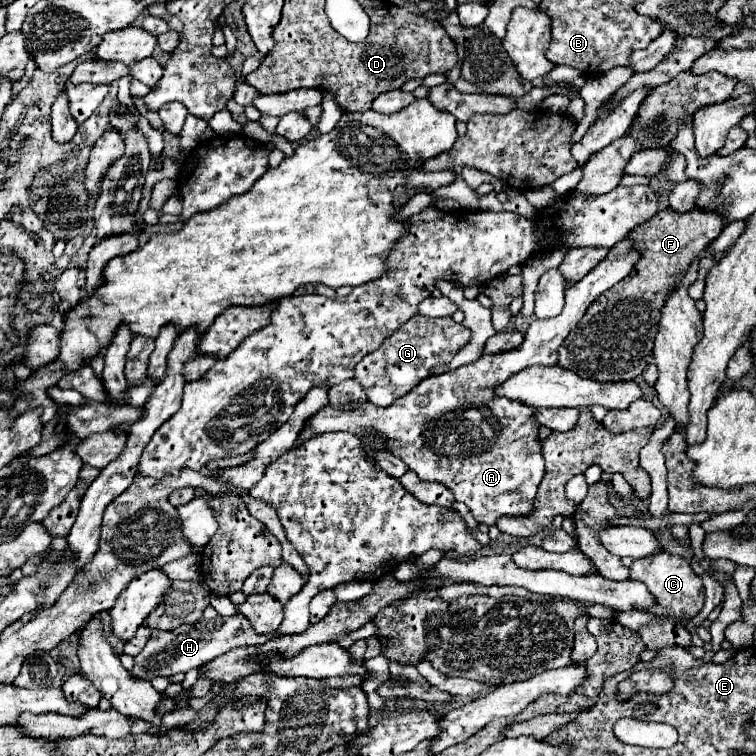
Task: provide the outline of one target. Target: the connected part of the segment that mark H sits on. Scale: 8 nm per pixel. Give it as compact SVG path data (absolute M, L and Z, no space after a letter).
M233 614L233 616L215 616L213 620L199 620L195 624L185 624L179 626L171 632L165 630L153 630L151 640L145 644L143 652L135 656L135 666L131 668L131 676L135 680L147 680L151 682L157 676L173 676L177 672L189 672L193 668L201 668L205 662L237 648L237 646L261 646L267 640L273 638L263 638L259 636L247 618L243 614Z

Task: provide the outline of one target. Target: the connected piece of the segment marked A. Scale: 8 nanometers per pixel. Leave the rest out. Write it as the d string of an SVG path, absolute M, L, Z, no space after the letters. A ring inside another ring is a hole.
M615 244L601 264L597 264L583 280L565 290L563 312L549 320L535 320L519 348L495 356L483 356L469 366L461 366L439 376L429 376L407 396L401 396L387 408L379 408L371 402L353 410L327 406L309 420L307 428L303 428L297 436L293 448L299 448L311 436L345 430L361 438L363 450L371 456L371 460L379 450L393 452L421 480L439 482L449 488L455 502L463 502L479 524L493 526L499 516L529 514L545 472L541 442L537 436L539 424L531 420L535 408L495 396L493 384L503 384L515 372L535 364L555 366L557 348L569 336L573 326L579 324L589 304L607 288L623 280L637 260L639 254L635 250L619 250L619 244ZM365 430L379 436L383 444L379 446L377 442L369 442Z

